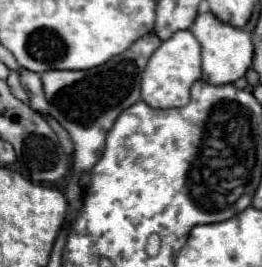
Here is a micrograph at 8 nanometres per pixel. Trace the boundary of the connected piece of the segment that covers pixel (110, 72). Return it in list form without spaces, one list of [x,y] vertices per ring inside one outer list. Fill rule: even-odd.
[[[150,33],[138,39],[130,49],[126,49],[122,55],[110,59],[108,63],[94,67],[90,71],[44,71],[42,73],[42,85],[46,99],[50,103],[50,115],[70,133],[70,139],[74,141],[74,177],[72,183],[78,183],[78,177],[102,155],[106,131],[102,129],[102,123],[114,125],[120,111],[134,105],[140,99],[140,73],[146,69],[148,57],[154,53],[154,49],[160,45],[160,39]]]

